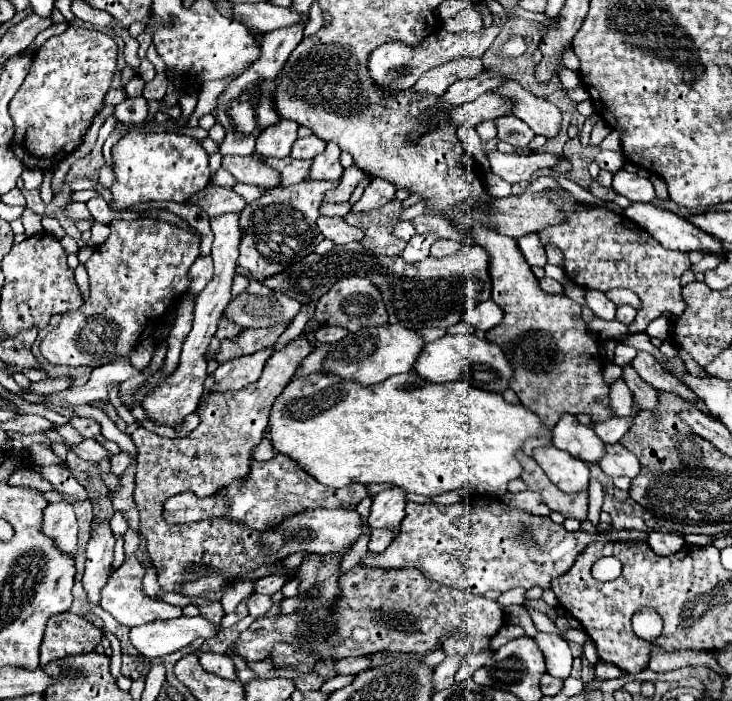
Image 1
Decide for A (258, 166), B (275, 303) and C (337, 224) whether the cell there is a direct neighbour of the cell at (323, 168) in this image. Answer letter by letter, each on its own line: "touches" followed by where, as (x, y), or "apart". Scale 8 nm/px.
A: apart
B: apart
C: apart

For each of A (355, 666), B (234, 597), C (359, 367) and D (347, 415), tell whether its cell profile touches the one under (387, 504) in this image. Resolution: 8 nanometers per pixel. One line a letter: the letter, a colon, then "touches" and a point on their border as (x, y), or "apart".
A: apart
B: apart
C: apart
D: touches (400, 487)

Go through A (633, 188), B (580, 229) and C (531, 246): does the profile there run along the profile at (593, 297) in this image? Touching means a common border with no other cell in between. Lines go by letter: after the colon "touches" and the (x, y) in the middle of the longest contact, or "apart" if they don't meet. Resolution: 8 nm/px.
A: apart
B: touches (596, 289)
C: apart

